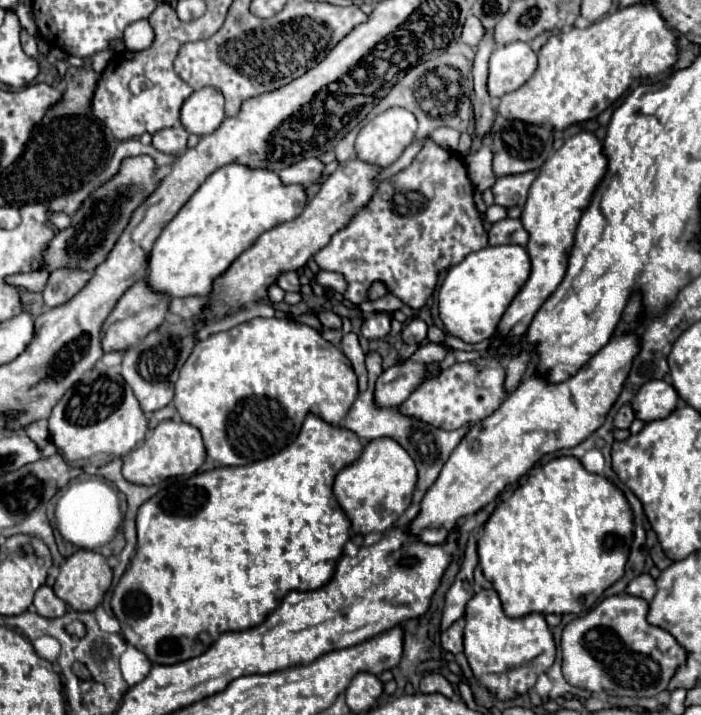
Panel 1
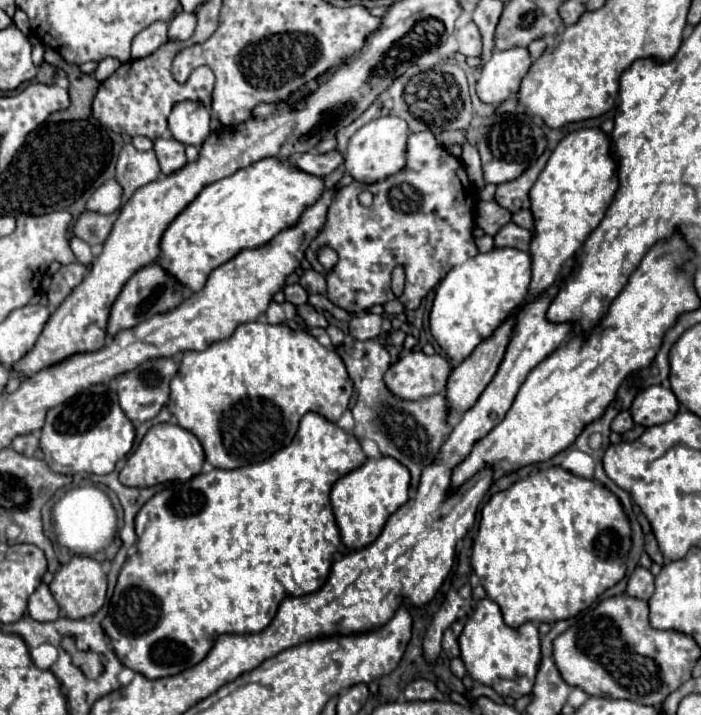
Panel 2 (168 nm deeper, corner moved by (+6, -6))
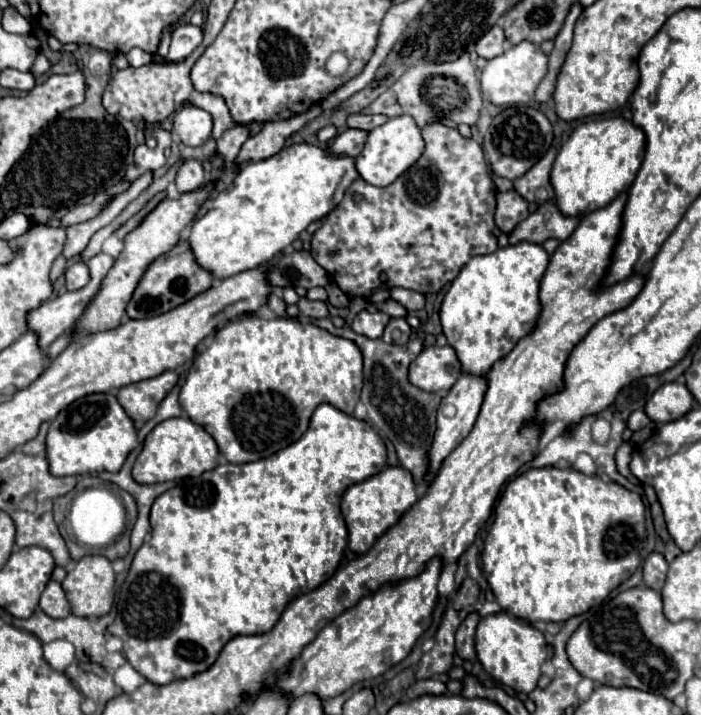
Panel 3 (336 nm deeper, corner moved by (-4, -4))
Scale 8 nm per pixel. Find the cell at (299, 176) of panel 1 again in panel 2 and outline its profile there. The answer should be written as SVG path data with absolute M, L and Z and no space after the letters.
M337 149L329 153L301 153L293 157L293 161L299 169L317 177L325 177L343 163L343 153L339 153Z

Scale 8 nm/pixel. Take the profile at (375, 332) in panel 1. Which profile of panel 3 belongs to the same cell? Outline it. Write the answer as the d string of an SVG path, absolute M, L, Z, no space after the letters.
M363 309L355 315L351 329L359 335L369 337L369 339L379 339L383 335L389 319L391 317L379 309Z

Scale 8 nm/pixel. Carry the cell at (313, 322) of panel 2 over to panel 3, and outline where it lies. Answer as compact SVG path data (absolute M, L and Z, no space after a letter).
M305 297L299 299L299 309L305 317L313 317L313 319L323 319L323 317L329 317L329 311L327 311L327 303L323 301L309 301Z

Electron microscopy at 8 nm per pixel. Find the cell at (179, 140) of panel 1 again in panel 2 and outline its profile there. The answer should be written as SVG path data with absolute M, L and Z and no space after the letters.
M163 137L157 139L155 141L155 153L157 153L157 159L161 163L163 175L171 175L187 163L185 147L175 139L163 139Z

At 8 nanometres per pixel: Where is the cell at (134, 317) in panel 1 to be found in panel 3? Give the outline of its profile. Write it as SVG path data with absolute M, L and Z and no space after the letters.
M181 241L171 251L167 251L161 257L157 257L149 265L149 269L141 277L141 281L139 281L139 285L137 285L137 289L135 289L133 297L131 297L131 303L127 307L127 317L129 319L147 319L147 317L155 317L155 315L167 313L173 307L177 307L179 303L189 301L197 293L209 289L211 281L213 281L213 277L195 263L195 257L191 255L189 243Z

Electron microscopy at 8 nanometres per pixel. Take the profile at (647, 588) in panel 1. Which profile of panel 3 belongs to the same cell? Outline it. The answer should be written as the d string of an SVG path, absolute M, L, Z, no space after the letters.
M651 553L643 563L643 583L653 591L661 591L665 575L667 575L667 561L659 553Z

